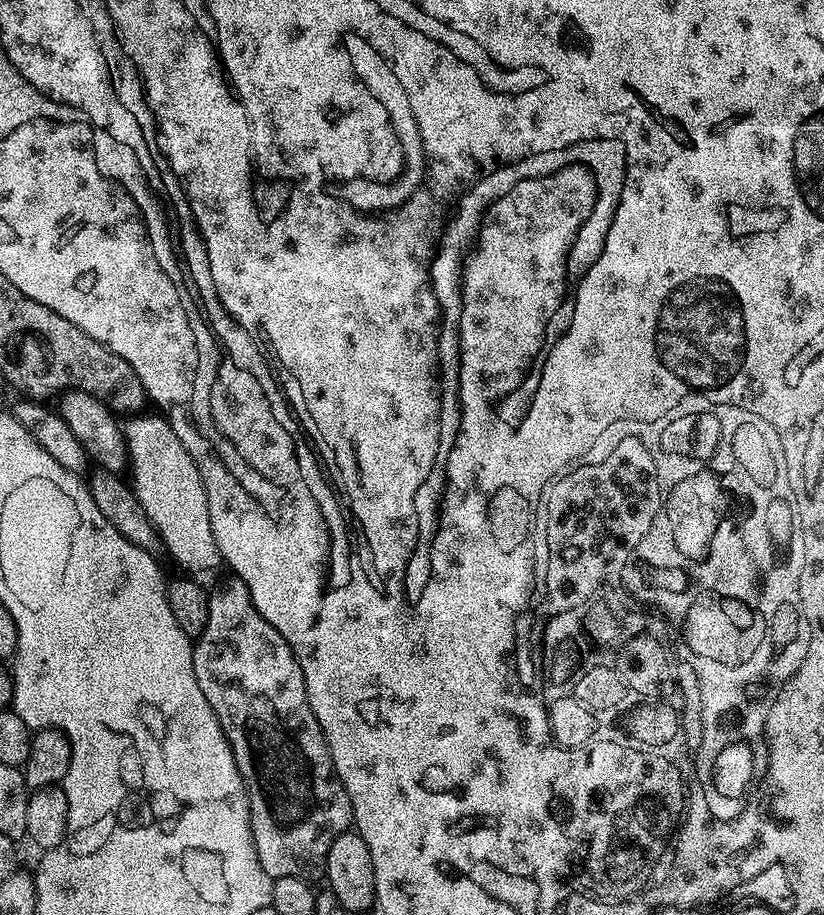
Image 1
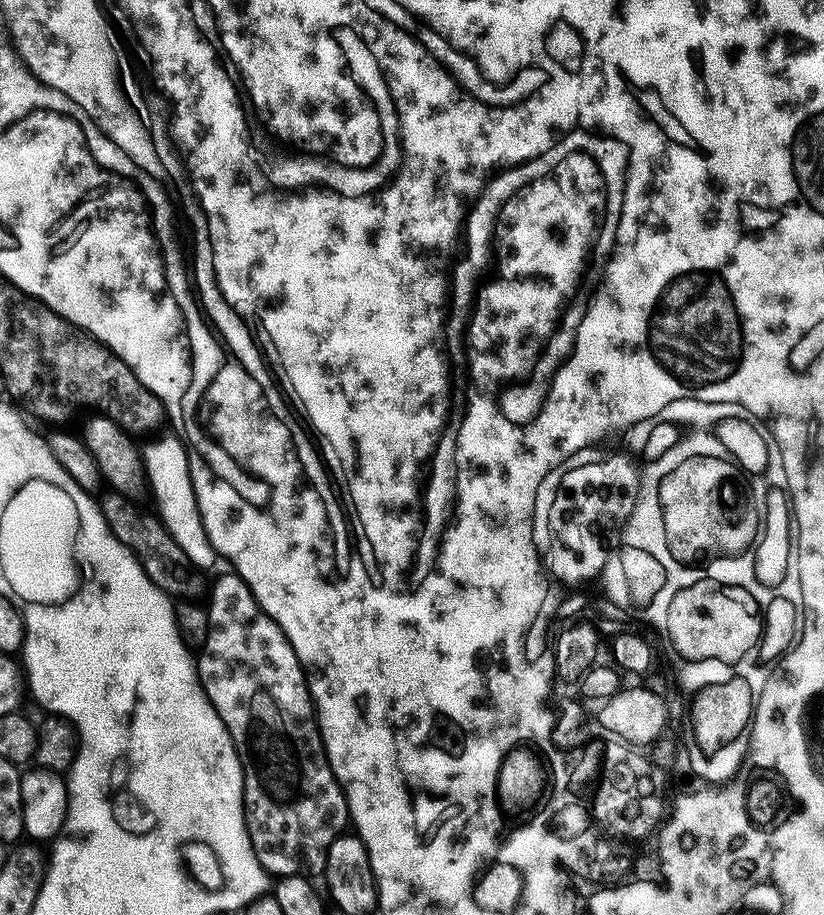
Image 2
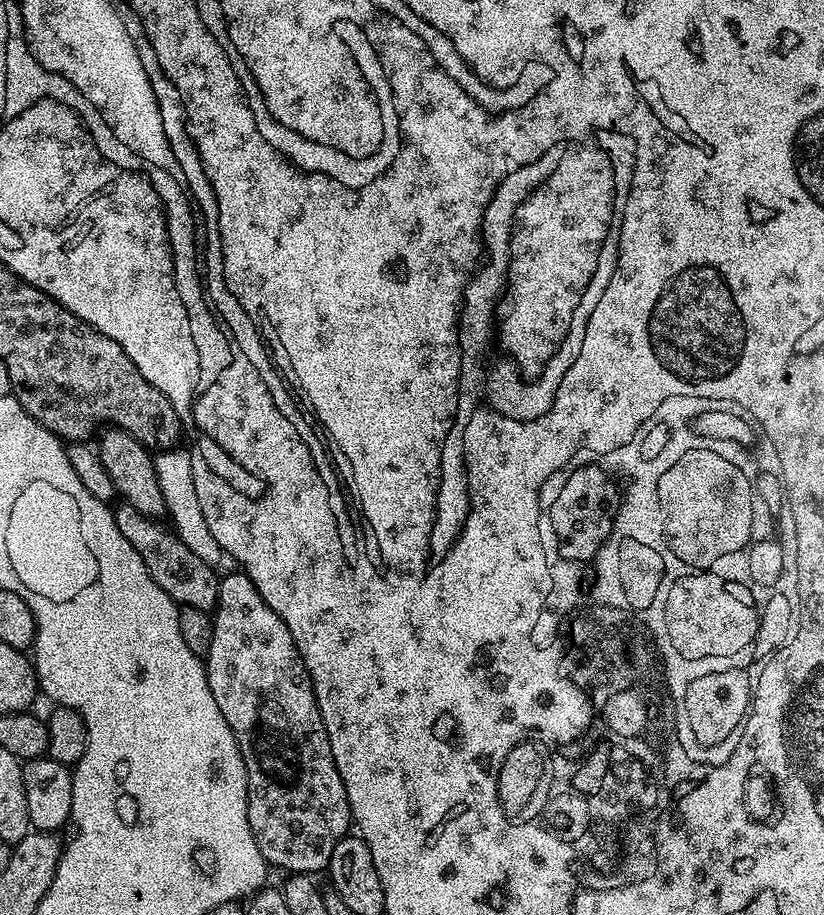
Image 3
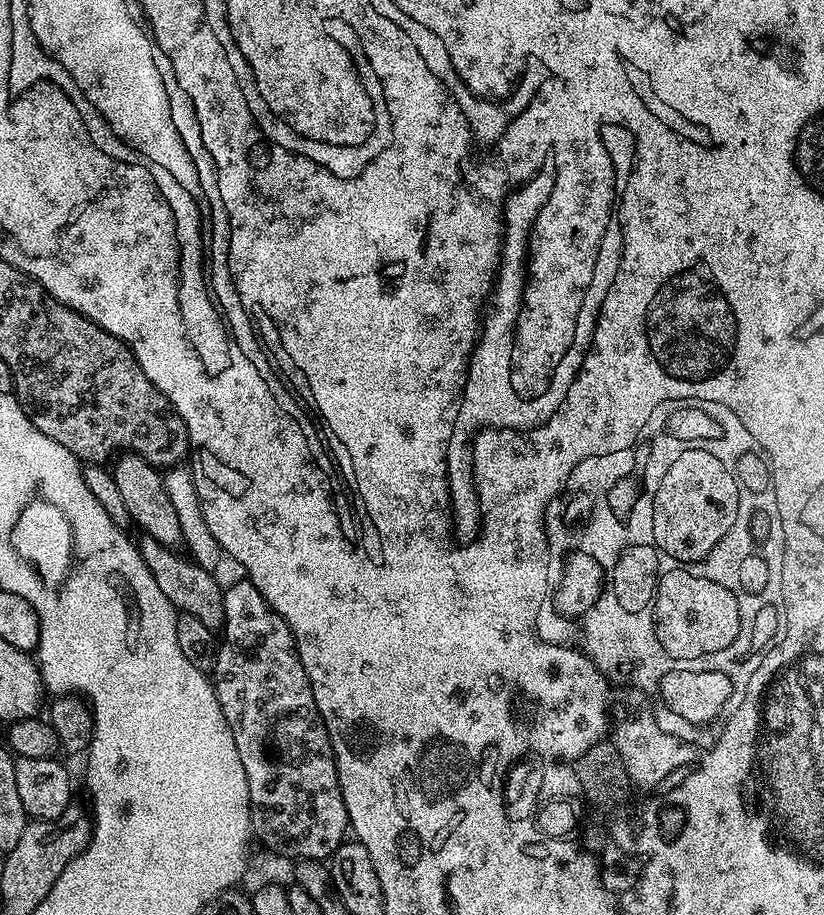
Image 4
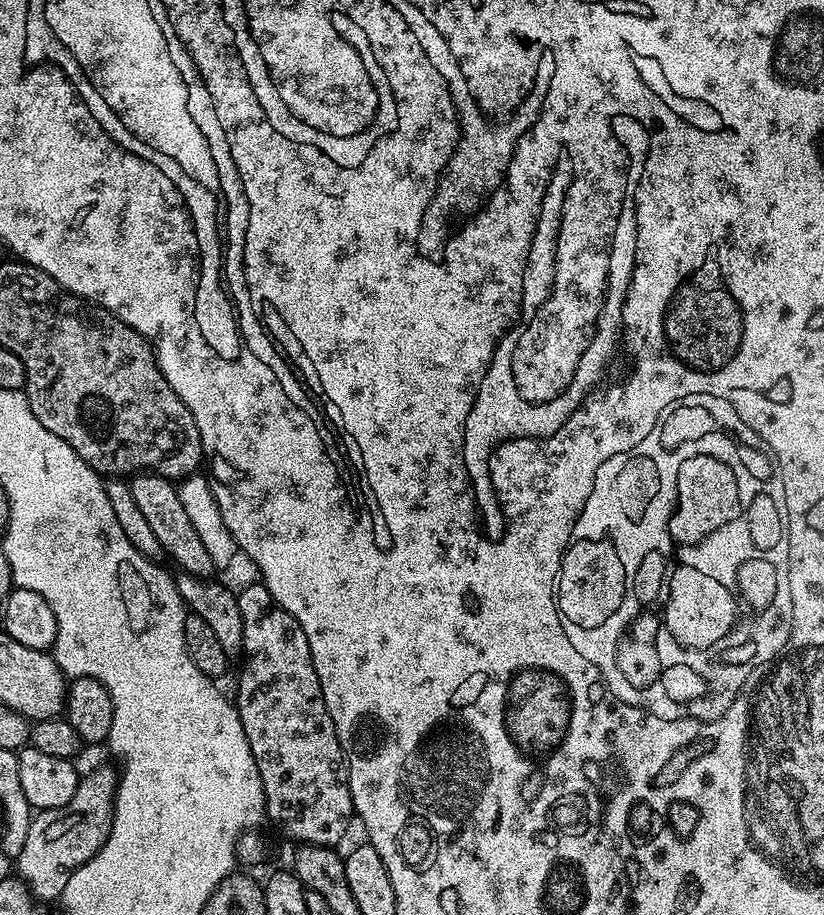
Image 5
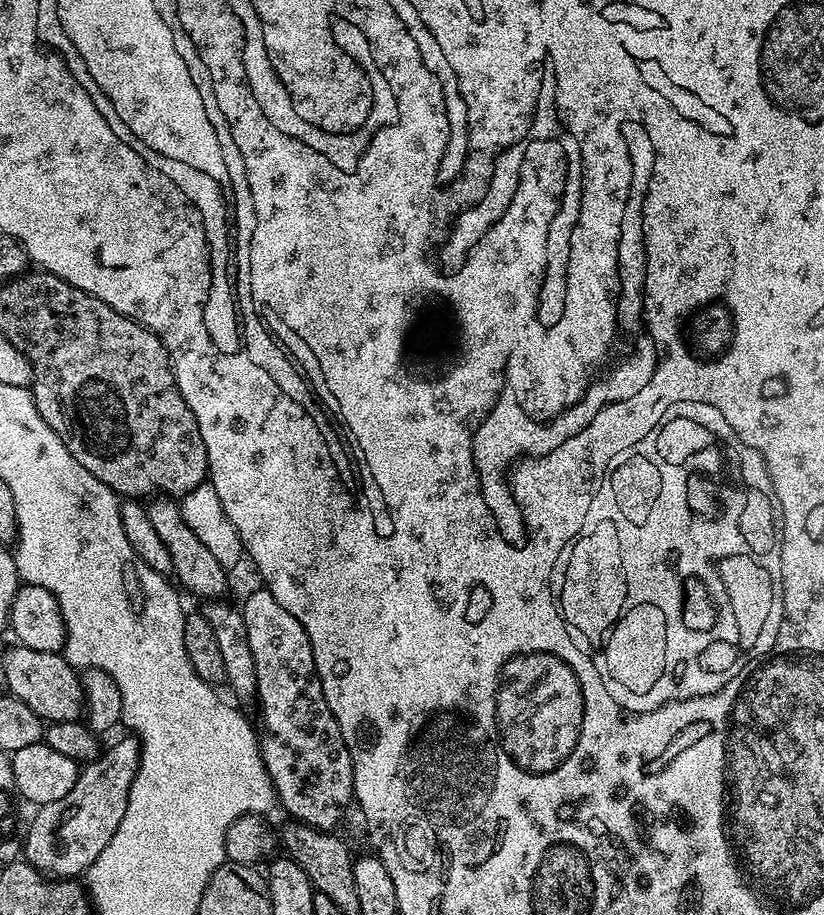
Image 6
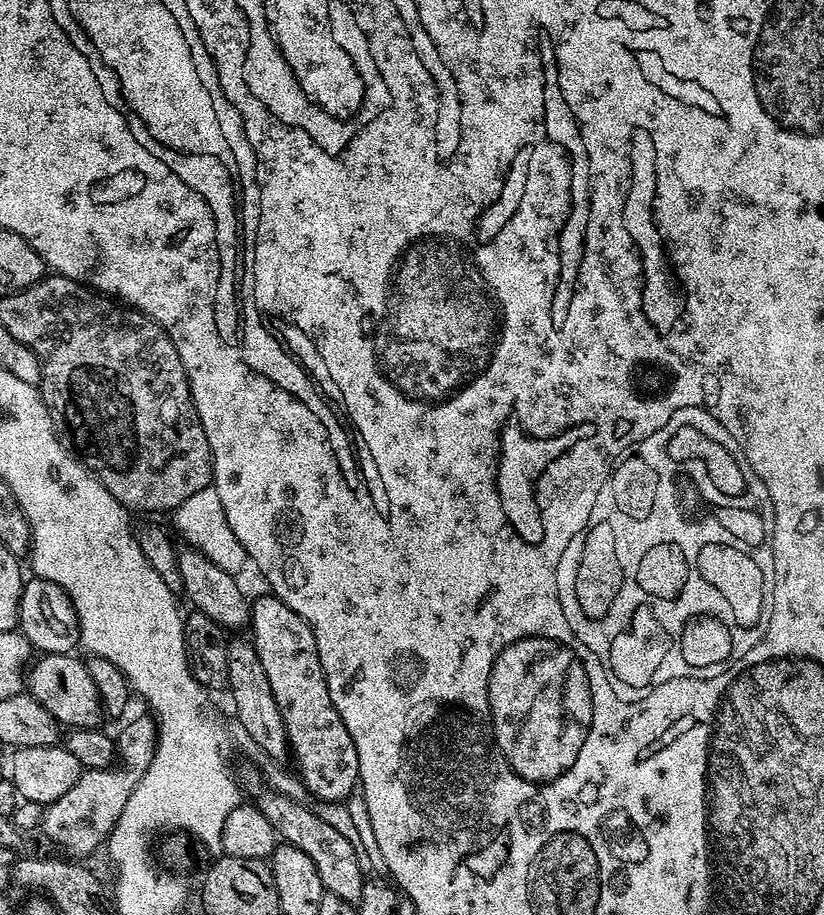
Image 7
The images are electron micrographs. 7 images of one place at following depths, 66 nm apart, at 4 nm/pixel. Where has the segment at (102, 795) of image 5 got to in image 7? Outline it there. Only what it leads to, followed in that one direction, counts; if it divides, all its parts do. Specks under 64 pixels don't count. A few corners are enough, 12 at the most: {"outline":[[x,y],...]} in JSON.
{"outline":[[156,722],[115,733],[118,762],[81,771],[43,809],[44,836],[84,858],[112,835],[154,762]]}

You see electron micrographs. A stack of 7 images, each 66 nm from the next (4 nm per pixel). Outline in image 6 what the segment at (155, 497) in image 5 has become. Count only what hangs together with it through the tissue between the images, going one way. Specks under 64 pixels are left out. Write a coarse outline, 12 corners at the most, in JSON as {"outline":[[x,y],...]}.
{"outline":[[156,498],[150,522],[171,575],[201,601],[221,599],[229,573],[186,526],[179,503]]}

